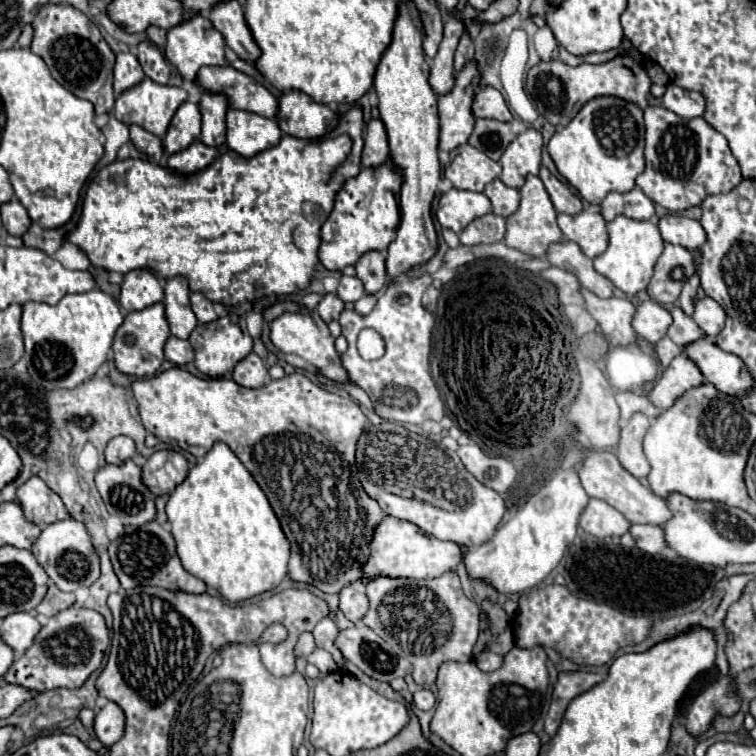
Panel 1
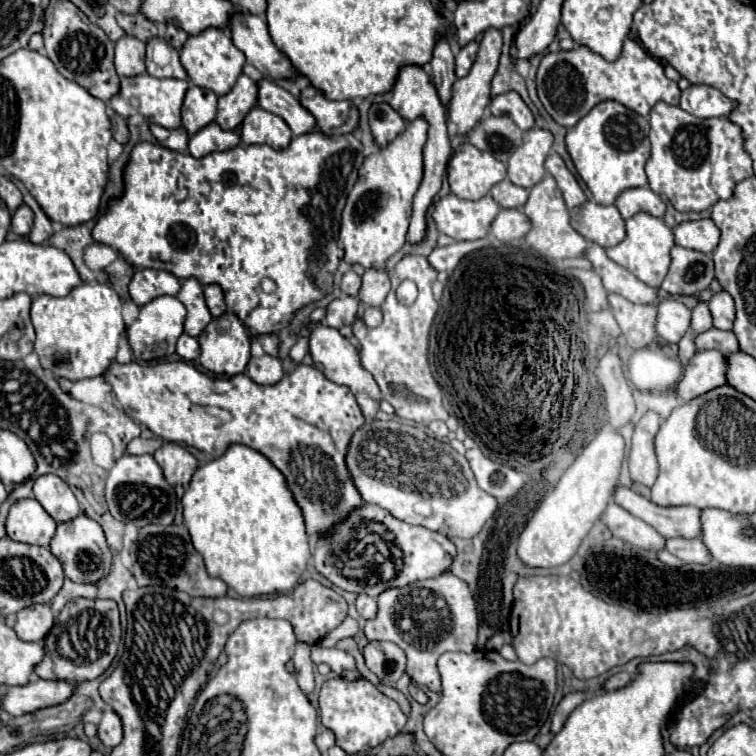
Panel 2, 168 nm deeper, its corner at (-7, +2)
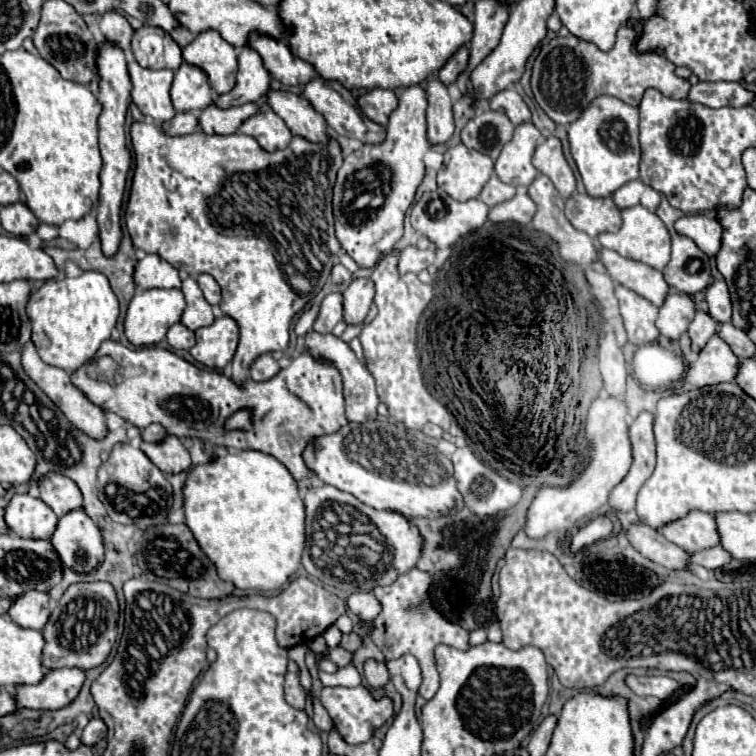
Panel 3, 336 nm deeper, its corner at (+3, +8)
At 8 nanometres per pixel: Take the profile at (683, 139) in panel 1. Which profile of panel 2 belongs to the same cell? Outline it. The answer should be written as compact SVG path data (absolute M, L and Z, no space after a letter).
M660 101L650 111L650 125L652 125L652 129L650 129L652 155L646 163L648 183L654 193L666 197L678 211L704 211L720 199L730 199L736 183L754 175L752 173L752 159L742 147L740 127L730 123L726 117L724 119L712 117L708 121L702 121L700 117L690 115L680 107Z

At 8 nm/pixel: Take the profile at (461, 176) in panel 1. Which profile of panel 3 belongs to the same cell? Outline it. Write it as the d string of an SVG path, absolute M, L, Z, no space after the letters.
M466 145L450 147L438 171L438 187L456 201L476 199L494 173L494 161Z

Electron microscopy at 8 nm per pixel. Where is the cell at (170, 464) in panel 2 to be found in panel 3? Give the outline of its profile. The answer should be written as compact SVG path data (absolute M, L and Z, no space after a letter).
M168 435L164 441L158 441L158 443L146 443L146 441L142 441L140 449L152 459L152 463L164 475L188 471L190 465L192 465L186 447L174 435Z

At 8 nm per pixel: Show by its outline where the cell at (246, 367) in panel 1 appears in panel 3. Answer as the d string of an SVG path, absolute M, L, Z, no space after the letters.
M260 355L252 367L250 367L250 377L254 381L268 381L272 379L276 373L280 371L280 365L276 363L276 359L272 355Z

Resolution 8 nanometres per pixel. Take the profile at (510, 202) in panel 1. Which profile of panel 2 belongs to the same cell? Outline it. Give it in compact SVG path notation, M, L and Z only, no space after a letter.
M508 179L496 183L492 187L490 195L504 209L520 209L528 201L528 191L524 187L518 187L518 185L510 183Z

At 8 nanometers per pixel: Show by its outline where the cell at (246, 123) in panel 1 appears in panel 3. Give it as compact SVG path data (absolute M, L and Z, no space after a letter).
M264 107L262 111L246 119L238 131L254 137L258 145L266 151L284 149L294 137L292 131L286 127L286 123L270 107Z

